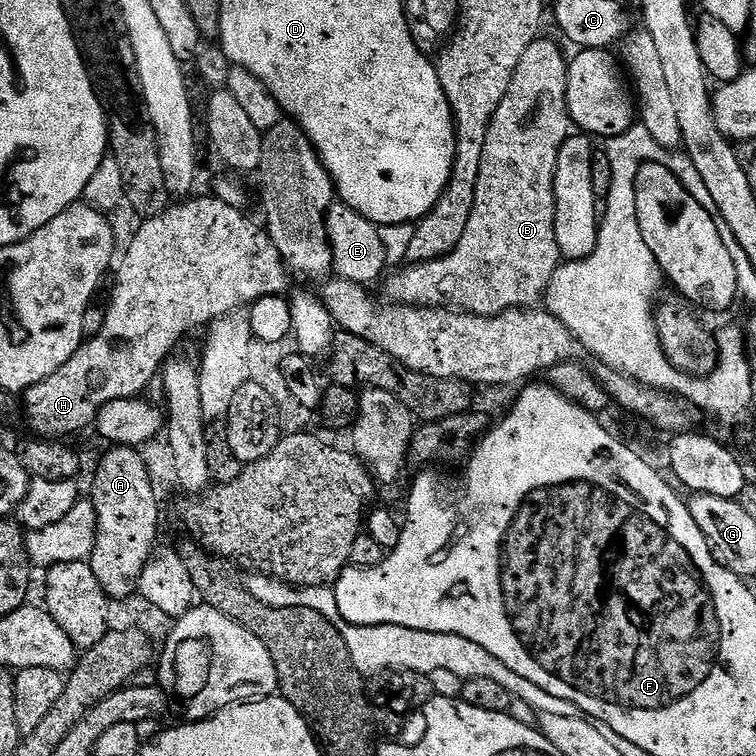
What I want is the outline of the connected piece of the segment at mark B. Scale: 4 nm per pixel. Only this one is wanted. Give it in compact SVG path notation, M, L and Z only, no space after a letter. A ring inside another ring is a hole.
M541 38L528 47L526 50L526 54L522 58L522 62L518 66L518 70L514 74L514 78L512 79L512 85L510 86L510 90L506 94L506 98L502 102L502 106L498 106L498 110L494 118L492 119L492 125L490 126L490 130L486 134L486 146L484 147L484 153L482 154L482 158L480 159L480 177L478 178L478 182L476 183L476 197L474 198L474 202L472 203L472 213L470 214L470 222L466 226L466 234L462 234L462 242L458 242L458 246L455 250L449 254L448 256L441 256L438 260L429 260L423 264L415 264L413 266L405 267L403 270L405 272L400 272L397 276L389 275L387 277L388 285L385 286L384 292L389 301L393 304L403 304L403 305L411 305L417 308L443 308L447 310L451 310L454 312L469 312L470 314L474 314L475 316L500 316L504 312L514 312L517 310L532 310L537 307L536 304L545 299L546 293L548 291L548 284L554 278L554 274L556 273L556 269L560 267L562 263L562 257L560 254L560 247L558 246L558 242L556 241L556 167L559 164L560 158L560 151L562 150L565 142L568 140L570 133L573 131L574 125L572 122L572 117L568 114L568 65L569 61L566 59L564 60L564 52L562 49L559 48L558 45L555 44L552 40L547 40L547 38Z

